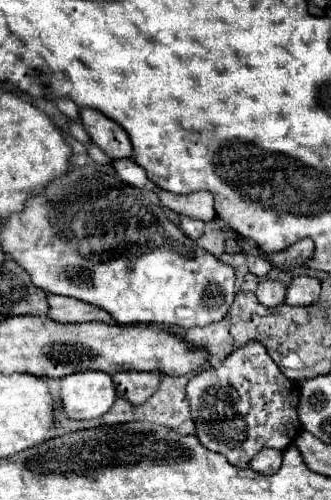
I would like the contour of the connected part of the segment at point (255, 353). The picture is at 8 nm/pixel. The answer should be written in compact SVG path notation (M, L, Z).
M249 342L239 350L231 352L219 368L209 368L207 372L201 370L195 378L187 384L187 398L191 404L191 416L197 426L197 438L201 444L213 452L223 454L233 466L245 468L249 460L263 448L285 450L301 430L297 418L297 404L299 404L299 388L281 374L277 364L271 360L267 350L259 342Z

